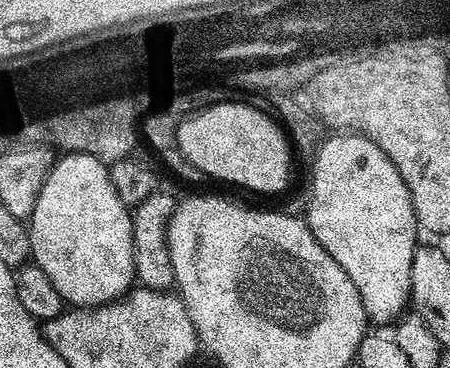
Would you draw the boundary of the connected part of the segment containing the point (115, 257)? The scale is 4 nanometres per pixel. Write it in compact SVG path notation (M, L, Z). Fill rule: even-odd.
M60 155L52 164L52 171L46 177L42 189L38 193L38 201L34 205L34 213L30 222L27 224L28 236L30 237L30 249L32 250L30 259L35 266L50 277L50 282L54 284L54 289L64 298L65 304L73 308L92 308L100 307L107 303L113 303L117 299L123 298L134 287L136 270L134 269L134 245L132 244L132 216L129 208L125 207L124 202L114 193L114 185L108 176L108 167L100 160L88 155Z

